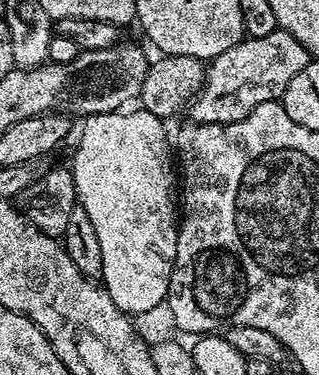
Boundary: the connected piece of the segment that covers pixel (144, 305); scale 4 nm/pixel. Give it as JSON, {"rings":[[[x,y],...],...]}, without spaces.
{"rings":[[[126,109],[121,113],[111,113],[109,115],[92,115],[85,120],[82,127],[82,136],[78,139],[78,148],[74,151],[74,184],[78,194],[77,202],[88,213],[88,218],[92,221],[92,226],[96,229],[96,237],[100,240],[100,253],[104,257],[102,274],[100,276],[101,286],[106,288],[107,293],[112,297],[112,301],[122,311],[131,317],[146,315],[149,311],[154,311],[159,306],[165,304],[166,294],[170,288],[170,278],[172,269],[176,261],[176,245],[178,244],[178,224],[180,222],[180,203],[176,198],[176,159],[172,154],[172,143],[166,140],[166,126],[163,120],[153,116],[152,113],[136,109]]]}

